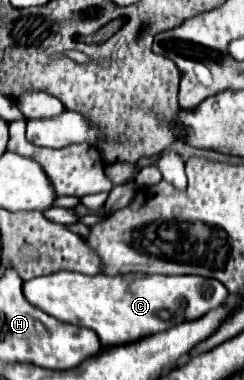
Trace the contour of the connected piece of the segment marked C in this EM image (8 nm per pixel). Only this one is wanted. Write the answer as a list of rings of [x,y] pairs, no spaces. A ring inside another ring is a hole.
[[[58,272],[24,282],[24,298],[54,316],[60,322],[86,326],[94,330],[102,346],[120,346],[144,336],[164,332],[184,320],[196,320],[208,310],[220,306],[228,290],[214,278],[204,276],[158,276],[158,274],[130,274],[130,276],[84,276],[78,272]]]

